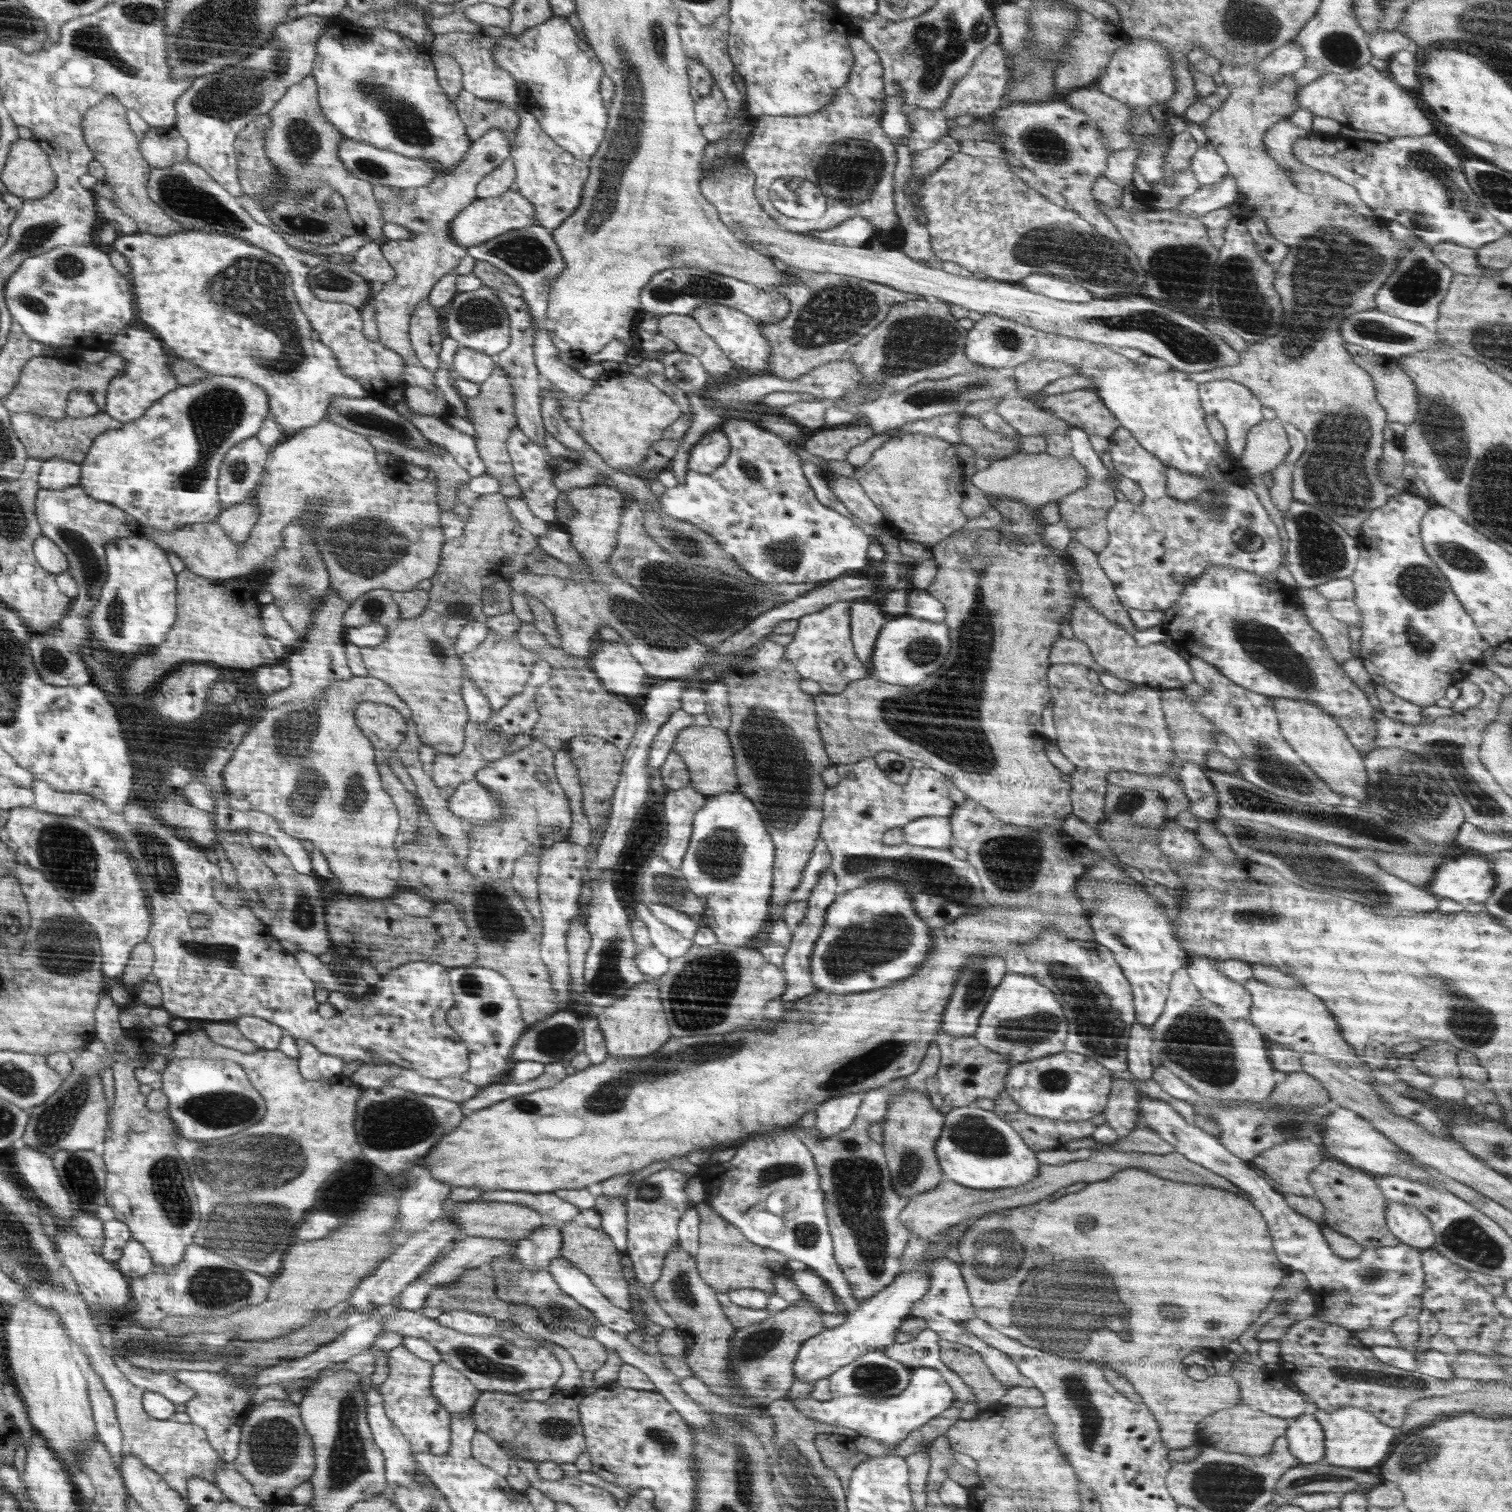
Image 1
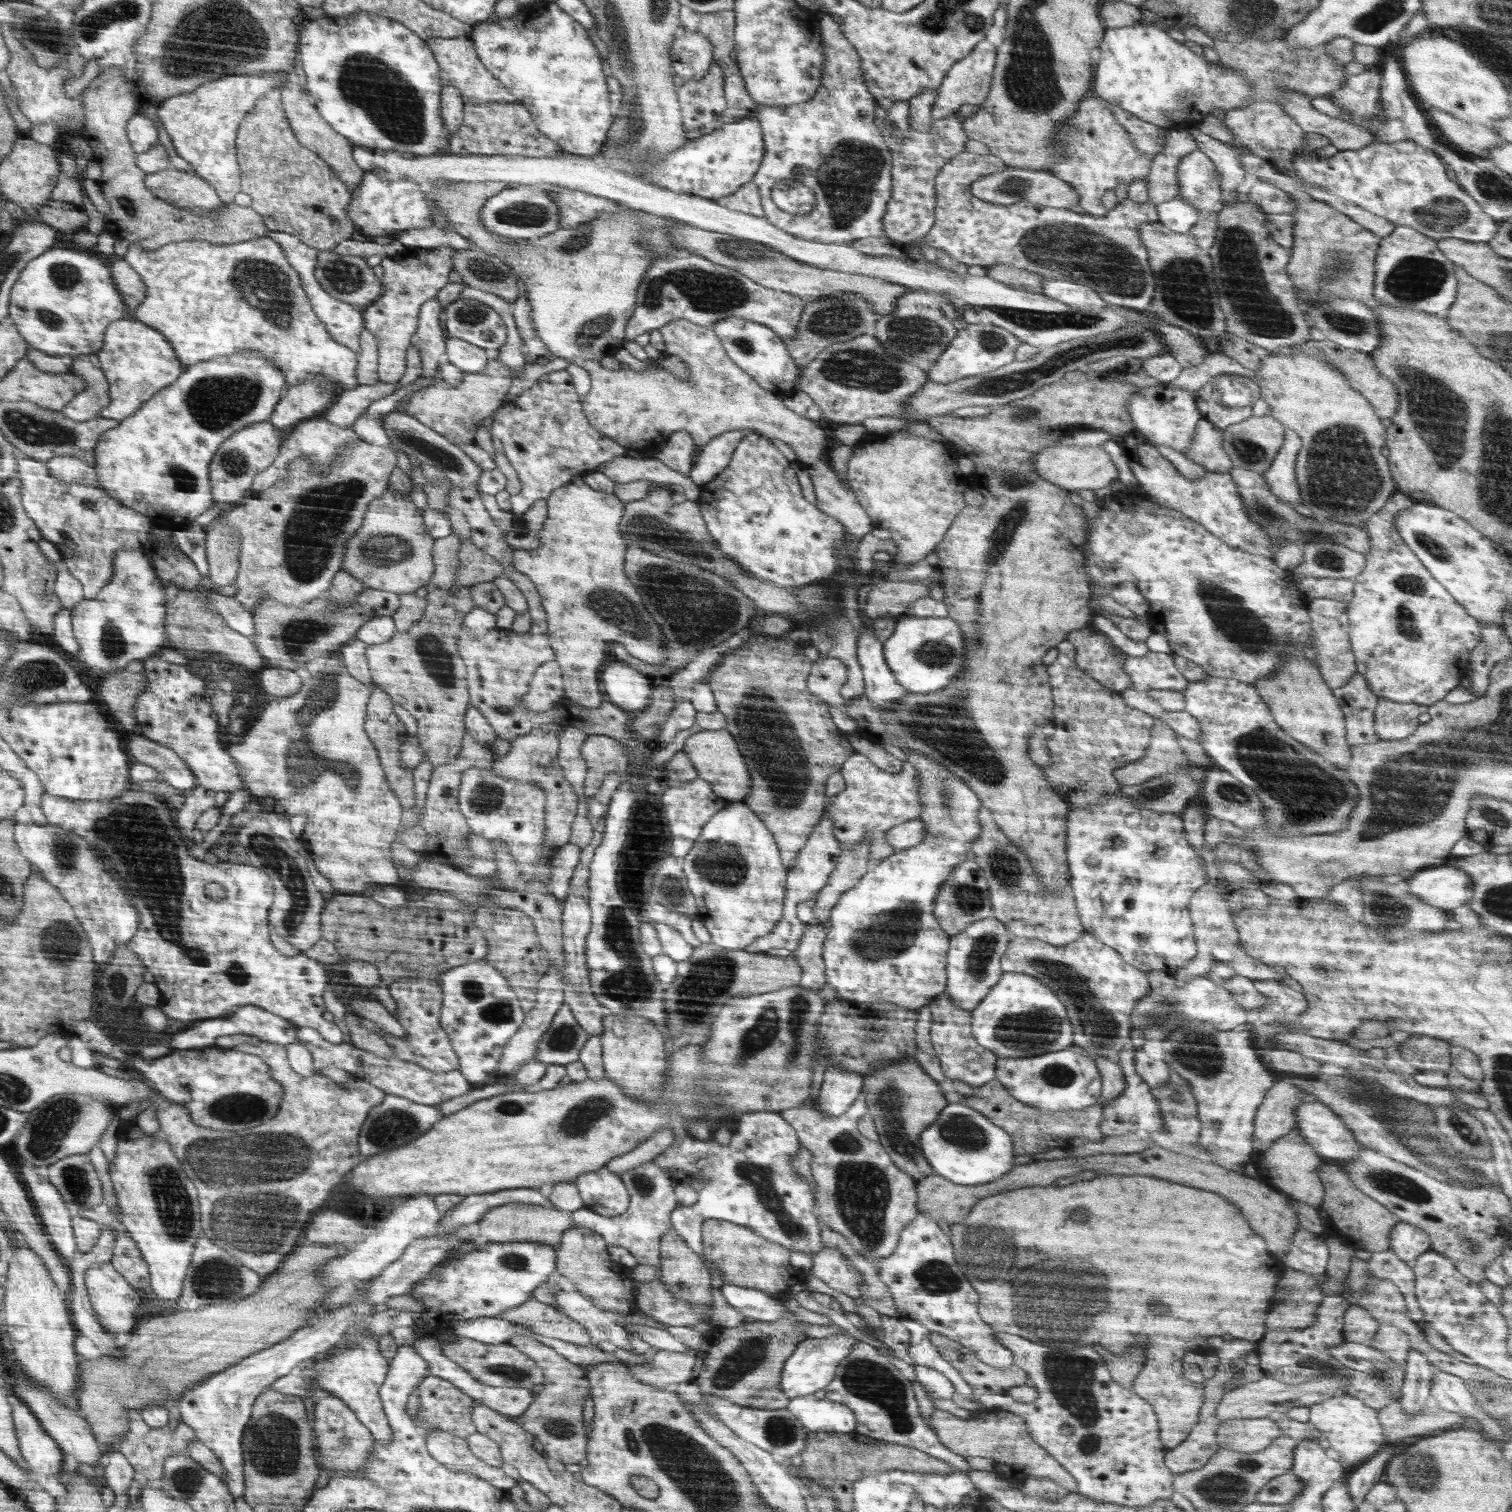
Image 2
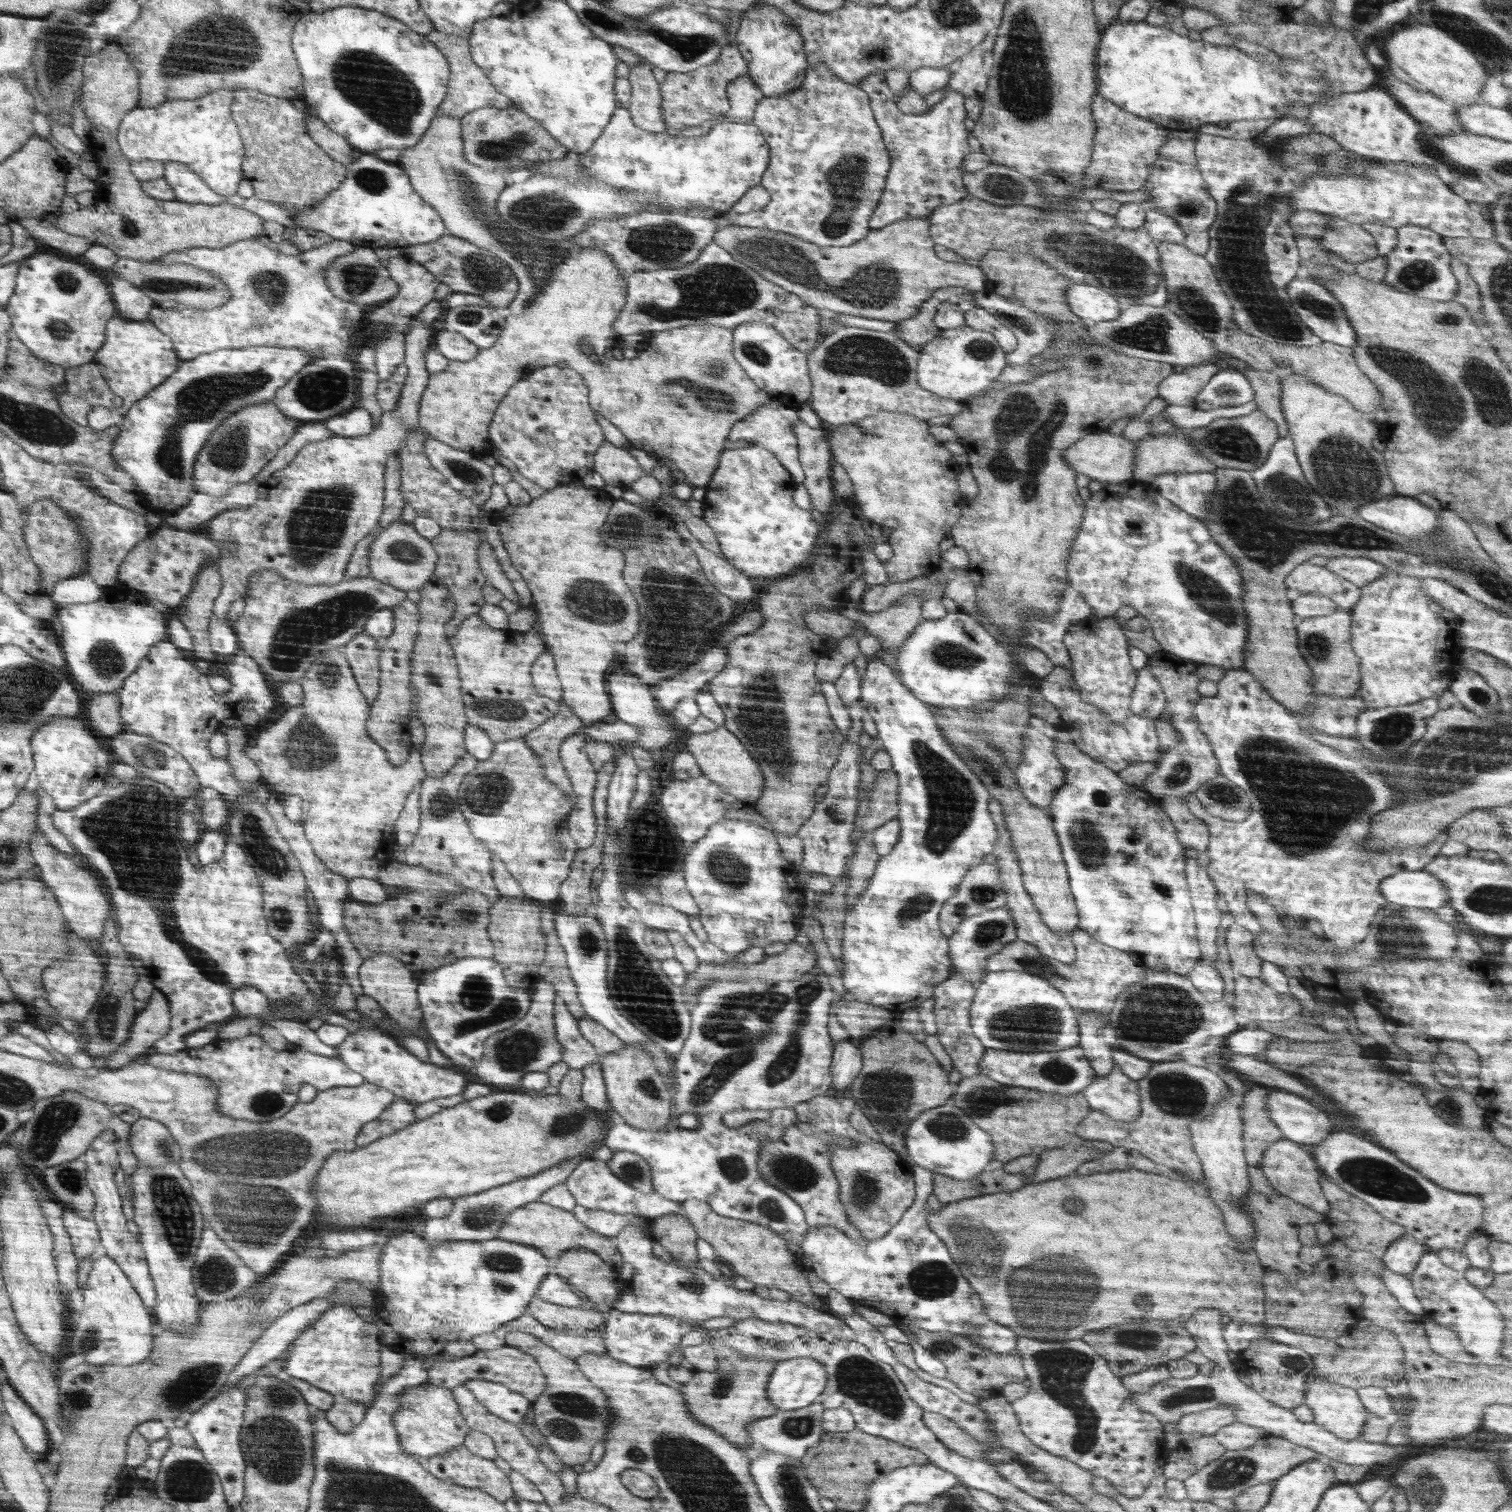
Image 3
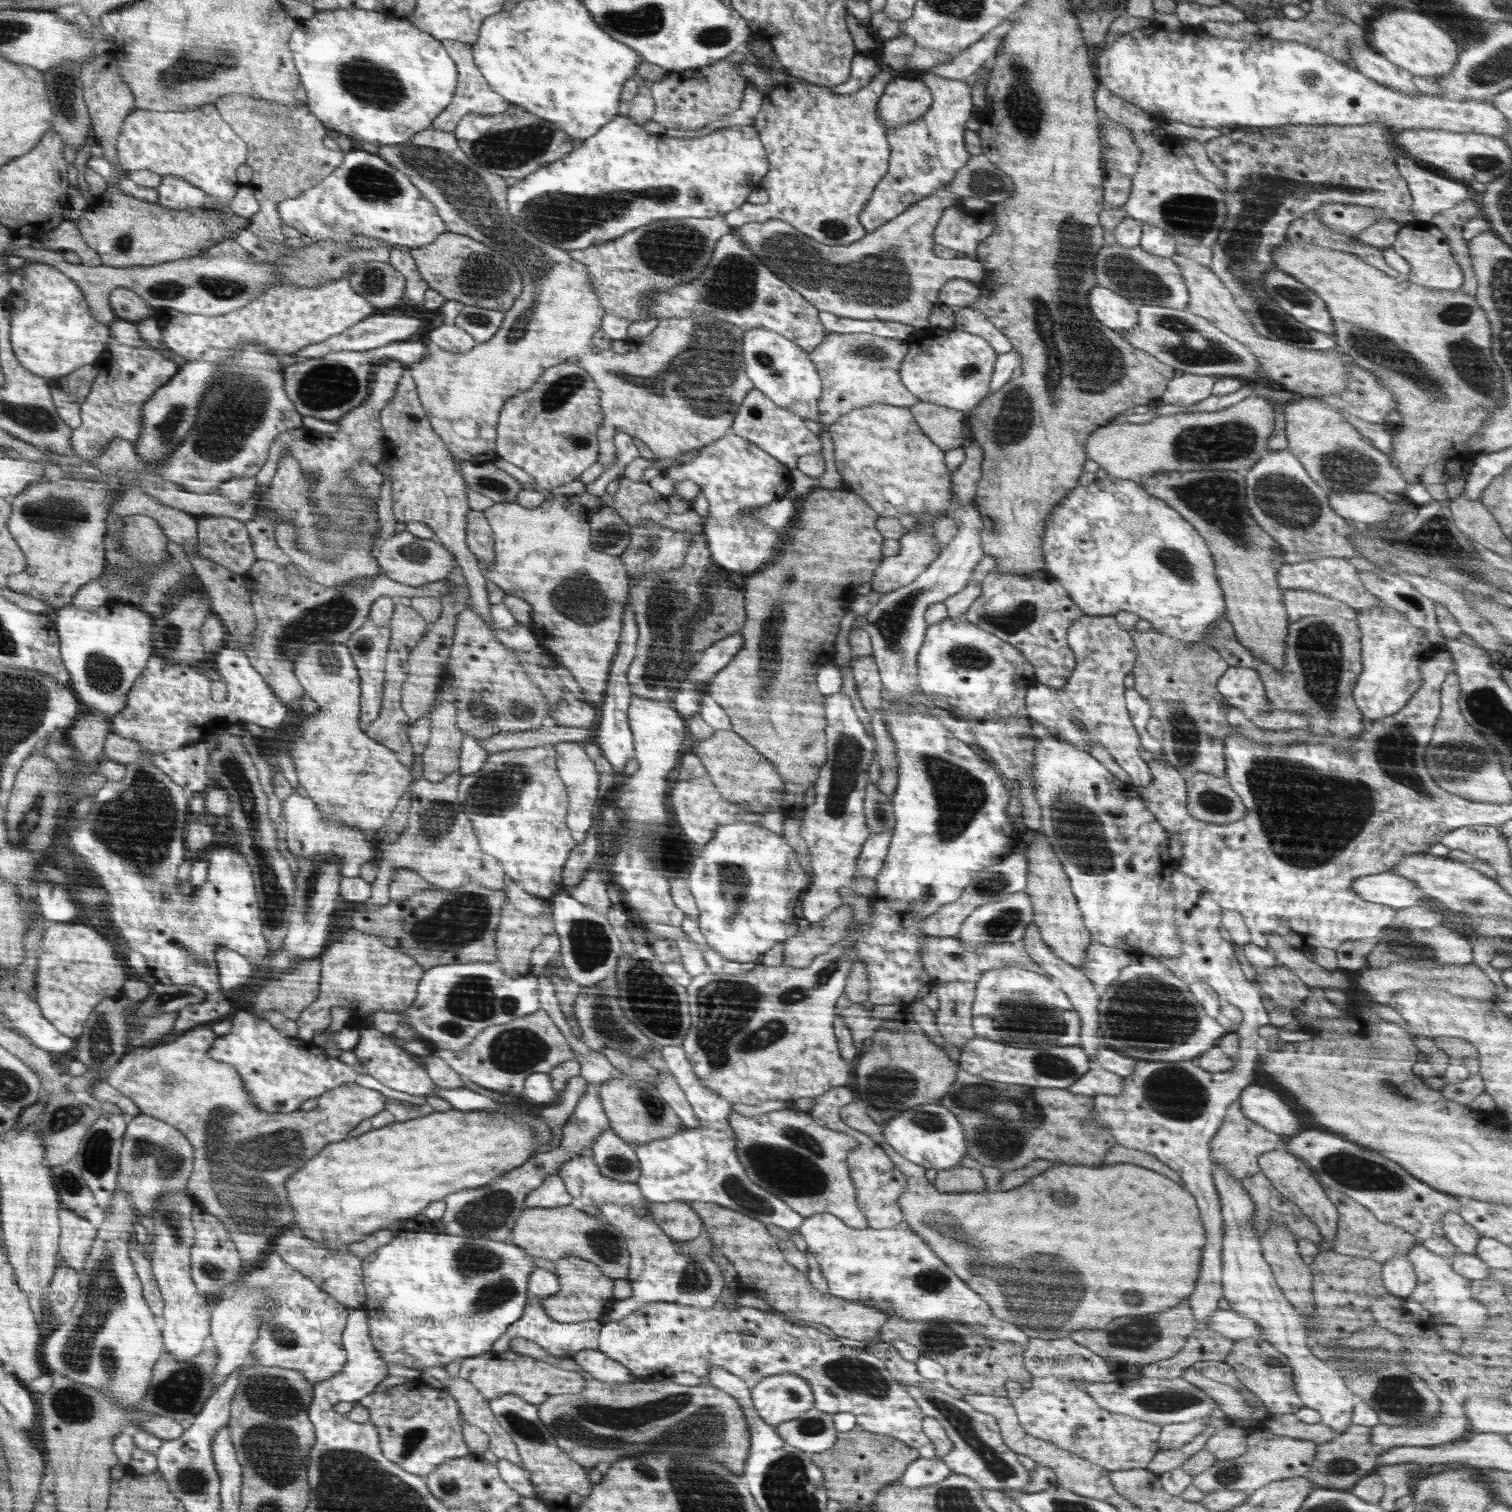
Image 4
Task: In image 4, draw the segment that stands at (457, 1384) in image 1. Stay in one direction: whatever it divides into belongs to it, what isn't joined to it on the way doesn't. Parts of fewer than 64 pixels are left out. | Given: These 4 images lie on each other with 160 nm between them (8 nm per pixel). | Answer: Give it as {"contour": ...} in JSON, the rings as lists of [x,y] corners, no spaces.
{"contour":[[[410,1382],[388,1388],[383,1393],[373,1392],[359,1403],[371,1414],[369,1420],[374,1424],[374,1428],[377,1428],[378,1436],[381,1438],[381,1448],[386,1458],[394,1461],[394,1464],[399,1464],[409,1473],[425,1477],[447,1460],[457,1459],[472,1452],[462,1436],[462,1418],[457,1402],[438,1385]]]}

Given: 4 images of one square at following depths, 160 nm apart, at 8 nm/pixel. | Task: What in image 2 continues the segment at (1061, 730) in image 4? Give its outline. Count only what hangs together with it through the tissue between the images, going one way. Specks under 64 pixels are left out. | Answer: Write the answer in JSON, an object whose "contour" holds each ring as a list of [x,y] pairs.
{"contour":[[[1089,623],[1080,630],[1073,630],[1068,636],[1067,640],[1076,651],[1076,662],[1079,669],[1085,672],[1088,676],[1094,677],[1094,680],[1104,686],[1106,690],[1114,691],[1121,694],[1124,690],[1132,689],[1132,681],[1127,675],[1127,672],[1123,669],[1123,662],[1125,661],[1124,652],[1120,651],[1117,647],[1114,647],[1110,637],[1104,633],[1098,631],[1096,627]]]}

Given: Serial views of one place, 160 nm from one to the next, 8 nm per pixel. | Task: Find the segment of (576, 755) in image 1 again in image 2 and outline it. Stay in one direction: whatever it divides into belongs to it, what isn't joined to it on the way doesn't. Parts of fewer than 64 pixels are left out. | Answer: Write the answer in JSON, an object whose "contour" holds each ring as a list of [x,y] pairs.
{"contour":[[[588,735],[582,743],[580,752],[588,765],[584,783],[584,793],[588,799],[596,795],[609,772],[623,777],[628,770],[629,758],[624,753],[625,746],[604,735]]]}

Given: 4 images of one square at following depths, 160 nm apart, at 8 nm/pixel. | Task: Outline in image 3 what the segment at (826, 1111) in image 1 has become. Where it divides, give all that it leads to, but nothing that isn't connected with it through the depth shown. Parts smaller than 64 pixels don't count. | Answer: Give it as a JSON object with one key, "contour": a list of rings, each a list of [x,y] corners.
{"contour":[[[847,1040],[838,1043],[833,1050],[830,1065],[830,1091],[833,1094],[847,1094],[854,1079],[862,1070],[863,1056],[859,1044]]]}

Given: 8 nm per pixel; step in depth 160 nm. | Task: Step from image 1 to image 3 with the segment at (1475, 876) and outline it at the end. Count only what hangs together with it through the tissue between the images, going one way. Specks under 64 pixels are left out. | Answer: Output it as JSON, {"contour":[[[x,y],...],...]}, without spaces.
{"contour":[[[1424,869],[1400,871],[1385,878],[1378,888],[1384,900],[1402,907],[1434,911],[1435,908],[1446,907],[1450,900],[1442,881]]]}

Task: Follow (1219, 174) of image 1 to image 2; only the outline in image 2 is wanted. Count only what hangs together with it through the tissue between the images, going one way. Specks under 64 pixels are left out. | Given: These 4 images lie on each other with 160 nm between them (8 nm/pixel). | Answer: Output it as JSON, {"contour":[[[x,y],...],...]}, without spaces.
{"contour":[[[1196,150],[1182,158],[1177,166],[1180,185],[1178,197],[1199,210],[1199,220],[1218,209],[1221,201],[1221,179],[1214,163],[1202,151]]]}

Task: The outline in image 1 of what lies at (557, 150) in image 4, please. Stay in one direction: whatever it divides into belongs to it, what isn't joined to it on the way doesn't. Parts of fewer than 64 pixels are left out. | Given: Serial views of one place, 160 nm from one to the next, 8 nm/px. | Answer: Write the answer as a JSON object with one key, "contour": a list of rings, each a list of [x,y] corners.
{"contour":[[[464,89],[458,92],[455,104],[463,123],[466,124],[467,135],[470,136],[471,142],[478,140],[490,129],[500,129],[507,136],[512,150],[519,125],[519,116],[515,108],[478,98]]]}

